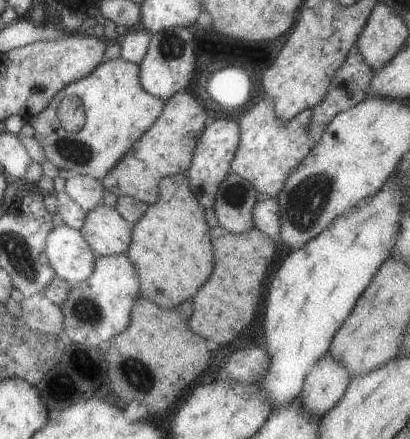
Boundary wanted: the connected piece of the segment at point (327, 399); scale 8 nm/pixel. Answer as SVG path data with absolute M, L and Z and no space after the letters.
M328 351L313 363L305 376L300 397L306 410L321 419L343 397L350 378L347 366Z

